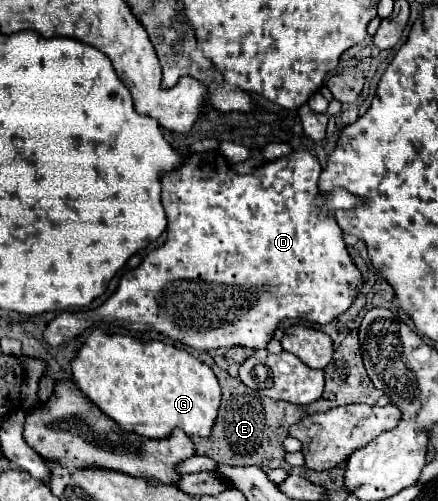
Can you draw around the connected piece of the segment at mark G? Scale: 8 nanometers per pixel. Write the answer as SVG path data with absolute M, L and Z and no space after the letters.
M94 329L84 345L76 351L72 359L72 377L78 389L90 397L102 413L114 419L124 431L134 431L142 437L166 437L174 427L182 427L186 435L208 437L212 431L218 405L220 405L220 385L214 371L192 357L188 351L168 345L164 341L138 341L128 335L106 335L100 329Z

